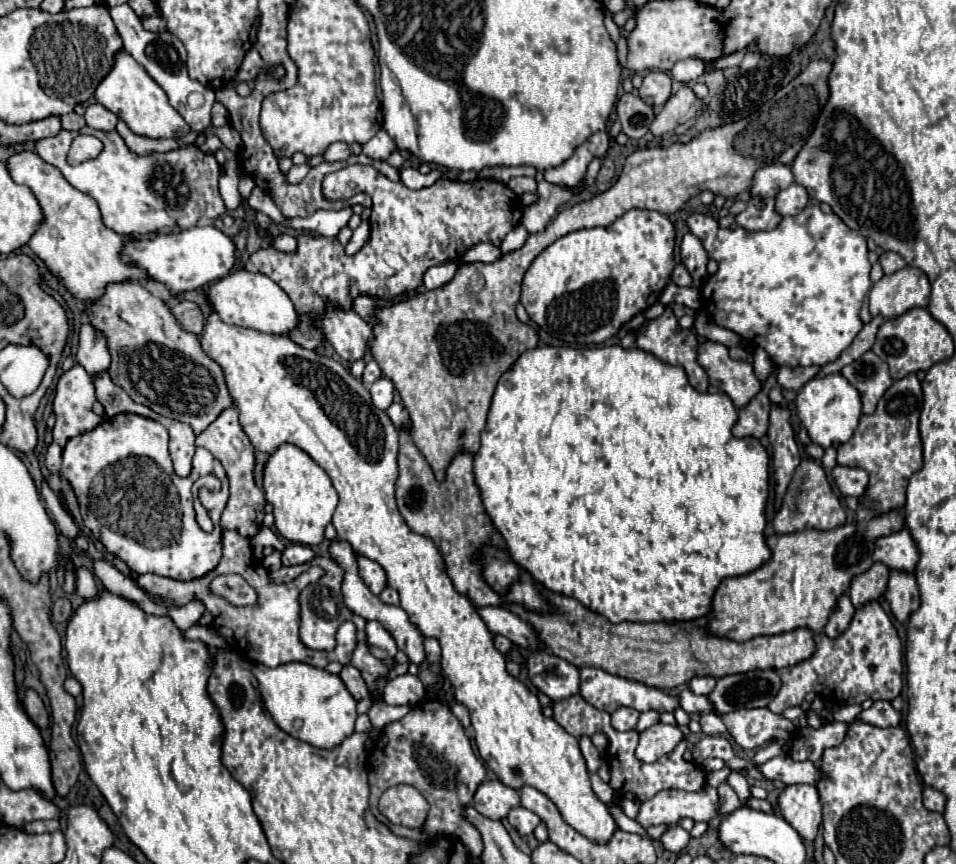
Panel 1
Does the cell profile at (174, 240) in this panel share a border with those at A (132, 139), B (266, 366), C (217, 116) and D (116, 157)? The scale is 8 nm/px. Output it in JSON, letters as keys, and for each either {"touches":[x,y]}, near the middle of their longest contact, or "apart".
{"A":"apart","B":"apart","C":"apart","D":{"touches":[177,229]}}

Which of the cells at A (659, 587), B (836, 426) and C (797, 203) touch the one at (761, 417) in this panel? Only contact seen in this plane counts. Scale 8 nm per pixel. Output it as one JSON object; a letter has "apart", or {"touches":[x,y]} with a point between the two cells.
{"A":{"touches":[741,437]},"B":"apart","C":"apart"}

